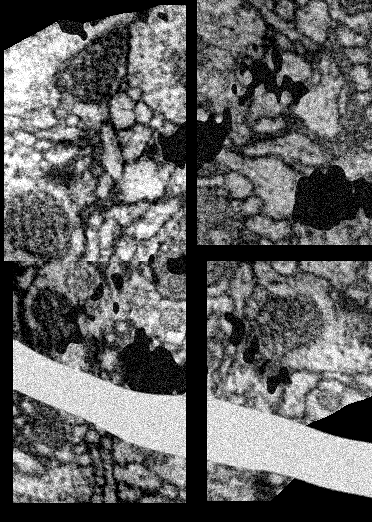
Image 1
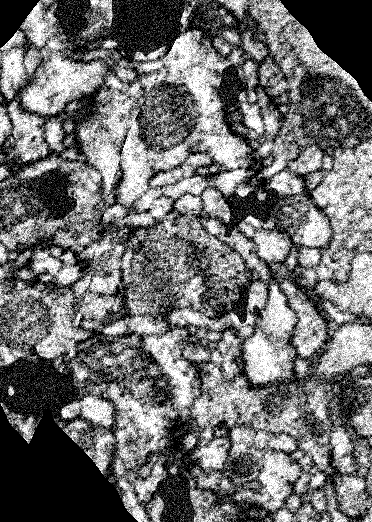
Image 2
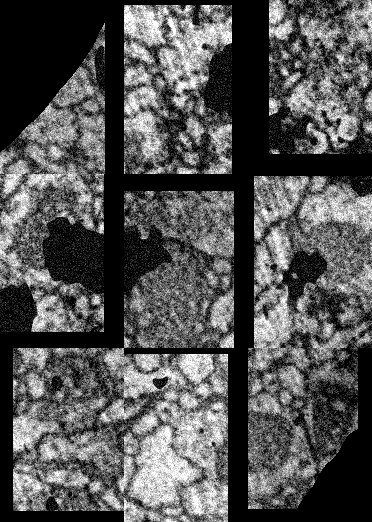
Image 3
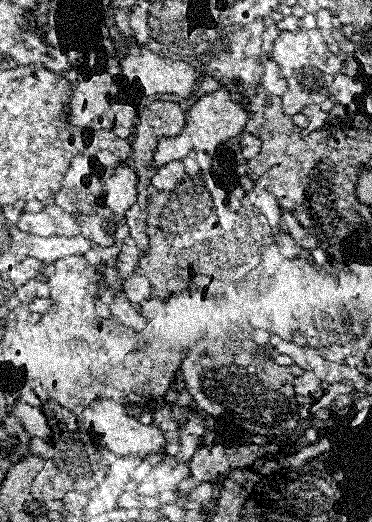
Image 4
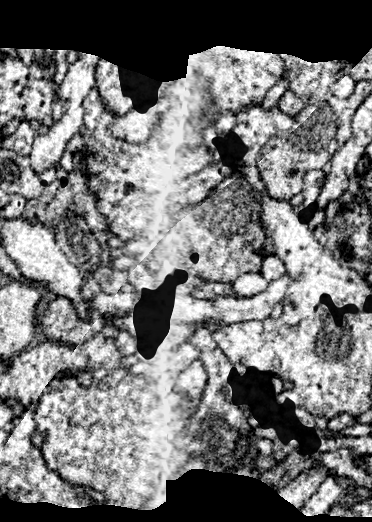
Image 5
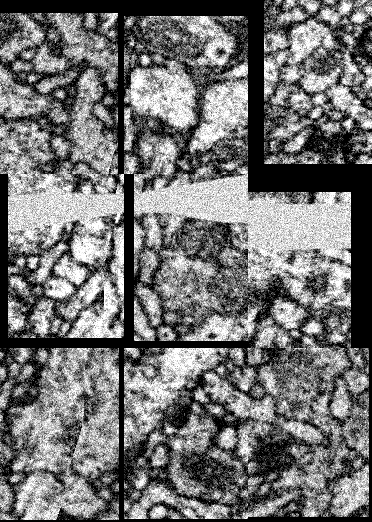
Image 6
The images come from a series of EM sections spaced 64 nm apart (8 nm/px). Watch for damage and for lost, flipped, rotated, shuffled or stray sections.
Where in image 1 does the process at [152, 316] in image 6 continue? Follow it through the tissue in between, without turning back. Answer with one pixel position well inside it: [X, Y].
[125, 249]

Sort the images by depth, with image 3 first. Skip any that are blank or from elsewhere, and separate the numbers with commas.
3, 1, 2, 4, 5, 6

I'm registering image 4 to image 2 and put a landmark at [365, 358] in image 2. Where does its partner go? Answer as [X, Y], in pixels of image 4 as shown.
[148, 53]

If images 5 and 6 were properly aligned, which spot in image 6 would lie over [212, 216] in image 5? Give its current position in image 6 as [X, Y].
[221, 278]

